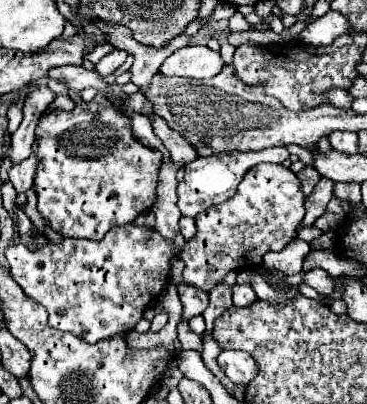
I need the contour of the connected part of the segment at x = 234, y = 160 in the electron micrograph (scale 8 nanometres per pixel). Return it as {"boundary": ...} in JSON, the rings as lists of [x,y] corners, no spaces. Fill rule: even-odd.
{"boundary":[[[290,144],[286,148],[265,148],[259,152],[227,152],[227,154],[213,154],[213,156],[205,156],[205,158],[197,158],[193,162],[189,162],[185,166],[185,178],[183,182],[177,186],[177,194],[179,194],[179,210],[183,216],[191,216],[195,218],[199,212],[229,200],[235,190],[237,184],[243,180],[245,172],[251,166],[257,166],[259,162],[285,162],[290,154],[296,154],[306,166],[313,166],[314,159],[311,152],[305,148]]]}

